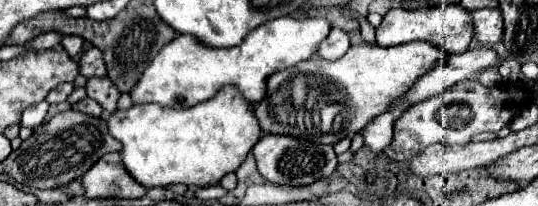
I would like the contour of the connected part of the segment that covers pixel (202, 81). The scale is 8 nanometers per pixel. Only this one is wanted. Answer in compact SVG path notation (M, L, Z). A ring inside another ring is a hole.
M279 17L253 29L241 45L229 49L203 47L189 35L177 35L147 65L147 69L141 73L139 81L133 85L129 95L133 99L133 105L159 103L163 107L187 109L209 101L219 93L219 89L231 85L239 89L247 103L255 105L265 97L267 77L311 59L319 51L319 45L323 43L329 31L331 25L325 19Z

